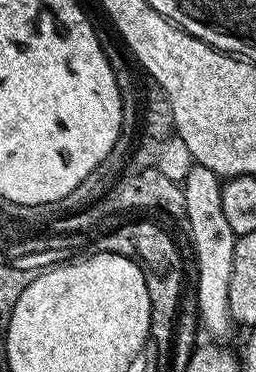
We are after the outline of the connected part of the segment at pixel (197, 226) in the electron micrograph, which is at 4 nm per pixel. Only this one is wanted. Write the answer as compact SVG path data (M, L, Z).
M198 164L192 165L187 179L181 183L185 196L185 223L191 229L191 242L195 245L193 256L197 260L199 280L199 320L204 331L212 334L212 339L223 340L233 329L229 312L229 276L233 272L233 248L236 235L229 228L229 220L225 218L225 208L221 208L221 192L223 182L218 174Z

